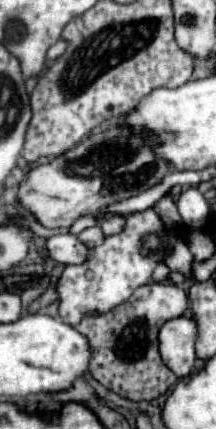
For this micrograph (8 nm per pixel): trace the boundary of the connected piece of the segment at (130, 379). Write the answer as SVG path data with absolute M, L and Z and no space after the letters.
M150 282L140 286L130 300L110 310L108 314L86 314L78 330L88 336L92 344L90 374L102 386L110 388L122 398L140 402L162 396L170 386L178 382L178 376L162 362L158 352L158 330L164 322L178 318L188 308L186 292L172 282Z

